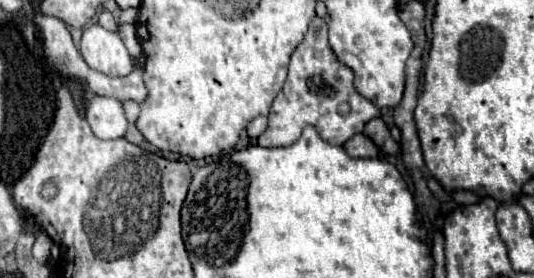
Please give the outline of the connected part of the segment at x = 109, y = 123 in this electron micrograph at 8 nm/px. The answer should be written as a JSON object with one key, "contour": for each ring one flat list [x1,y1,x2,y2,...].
{"contour":[[95,97,87,105,87,119,95,135,99,135,101,139,125,137,129,127,121,101,111,97]]}

